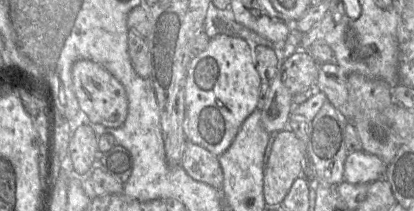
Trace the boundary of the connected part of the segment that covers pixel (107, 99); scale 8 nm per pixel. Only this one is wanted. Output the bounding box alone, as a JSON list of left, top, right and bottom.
[71,60,128,127]

